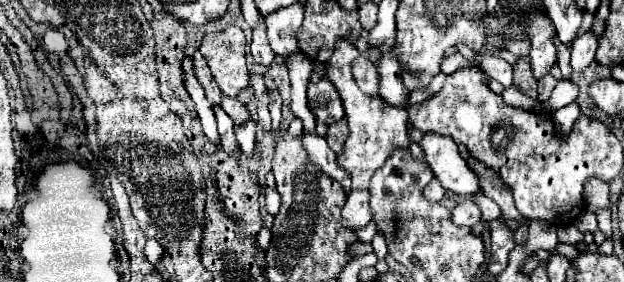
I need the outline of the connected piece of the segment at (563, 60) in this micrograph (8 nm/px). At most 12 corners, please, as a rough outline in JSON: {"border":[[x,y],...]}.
{"border":[[558,41],[558,65],[562,75],[568,79],[570,69],[570,51]]}

